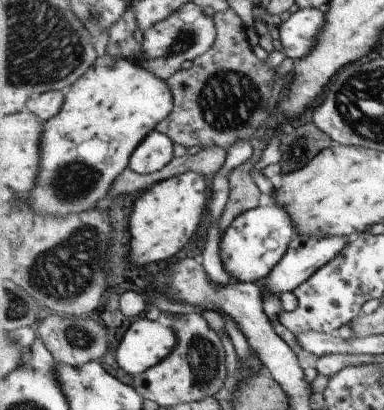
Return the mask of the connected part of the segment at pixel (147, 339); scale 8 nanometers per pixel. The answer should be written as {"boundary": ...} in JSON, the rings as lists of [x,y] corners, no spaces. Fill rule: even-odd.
{"boundary":[[[146,316],[133,321],[116,350],[116,362],[136,377],[167,358],[177,346],[175,331],[163,320],[152,321]]]}

